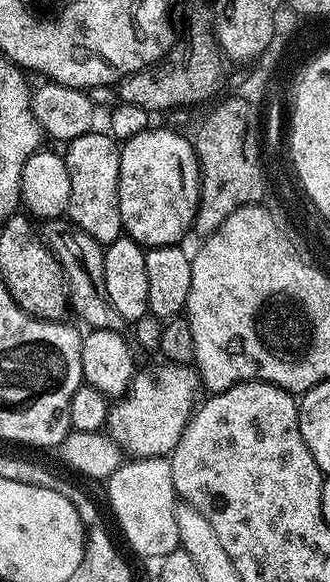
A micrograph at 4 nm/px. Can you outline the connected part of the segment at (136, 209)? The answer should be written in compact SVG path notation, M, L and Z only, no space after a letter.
M150 128L139 132L139 136L131 136L121 146L121 159L119 160L119 212L121 213L121 225L124 233L130 238L134 238L143 248L154 246L176 246L182 240L185 233L193 230L193 220L197 216L197 200L201 197L201 171L197 165L197 152L192 141L189 142L181 134L176 134L173 130L156 130Z

